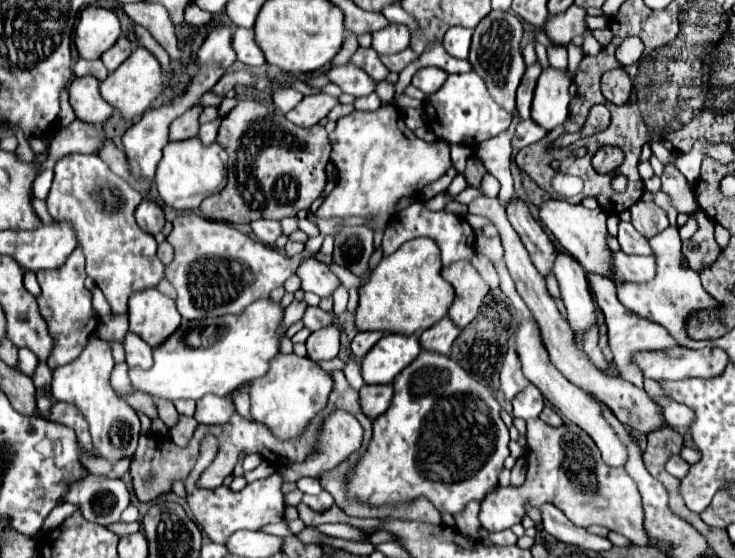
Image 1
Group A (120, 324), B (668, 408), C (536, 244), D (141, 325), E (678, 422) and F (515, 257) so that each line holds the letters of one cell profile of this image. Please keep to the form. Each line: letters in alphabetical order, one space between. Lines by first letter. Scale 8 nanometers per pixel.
A
B E
C
D
F

